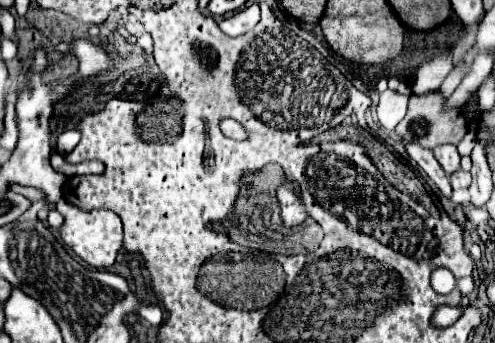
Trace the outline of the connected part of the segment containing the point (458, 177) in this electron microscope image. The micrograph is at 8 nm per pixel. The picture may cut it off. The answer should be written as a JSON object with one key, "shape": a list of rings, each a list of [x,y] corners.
{"shape":[[[458,170],[454,176],[450,176],[450,182],[452,182],[452,189],[460,190],[460,188],[468,188],[471,184],[471,174],[464,172],[464,170]]]}

